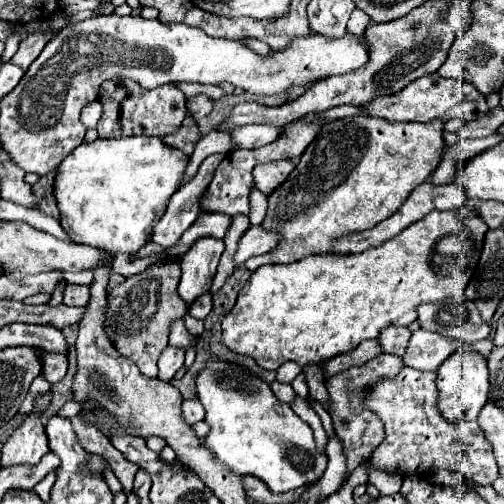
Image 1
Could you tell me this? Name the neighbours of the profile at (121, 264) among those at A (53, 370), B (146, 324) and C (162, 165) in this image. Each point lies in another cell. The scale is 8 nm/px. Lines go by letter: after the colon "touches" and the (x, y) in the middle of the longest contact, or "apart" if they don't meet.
A: apart
B: touches (146, 267)
C: touches (124, 252)

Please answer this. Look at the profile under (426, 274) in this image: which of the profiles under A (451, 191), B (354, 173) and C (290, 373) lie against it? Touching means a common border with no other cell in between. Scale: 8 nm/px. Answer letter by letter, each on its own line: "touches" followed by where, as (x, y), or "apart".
A: touches (396, 235)
B: touches (292, 261)
C: touches (289, 360)

